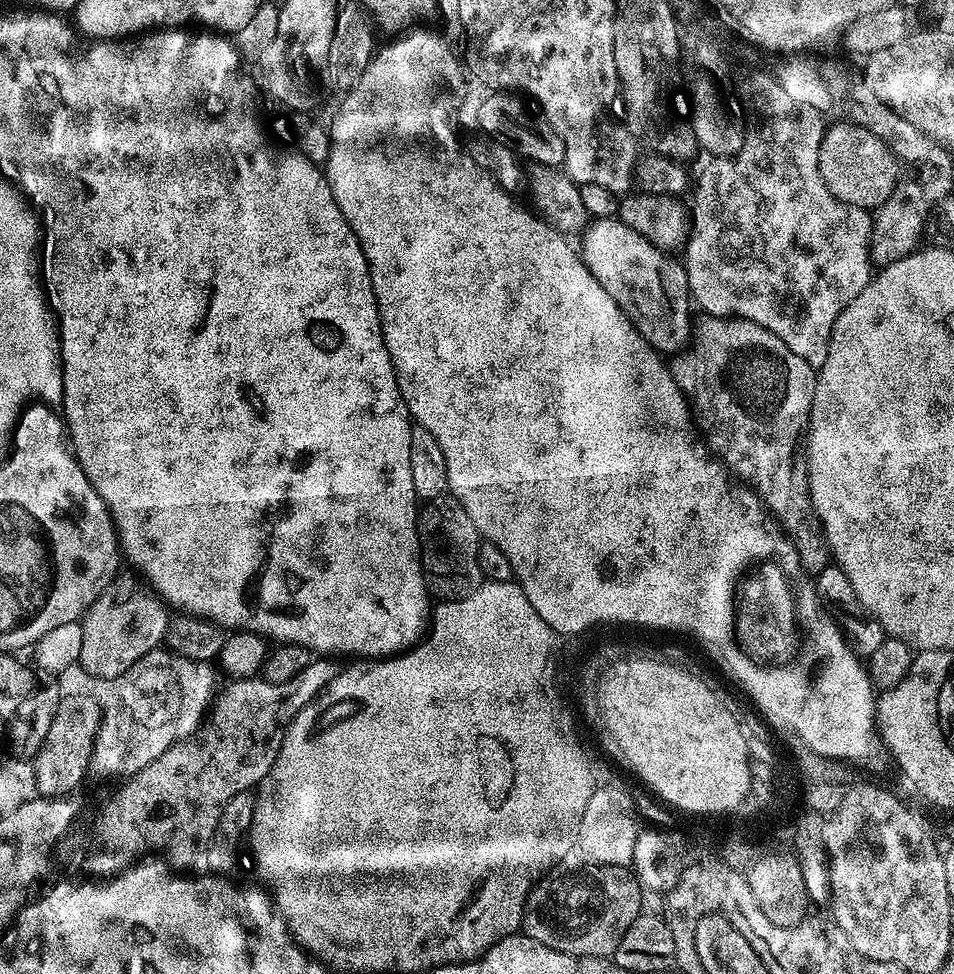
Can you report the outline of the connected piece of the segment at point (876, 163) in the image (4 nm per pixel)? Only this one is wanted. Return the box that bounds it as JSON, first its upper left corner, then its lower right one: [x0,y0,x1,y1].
[820,122,900,210]

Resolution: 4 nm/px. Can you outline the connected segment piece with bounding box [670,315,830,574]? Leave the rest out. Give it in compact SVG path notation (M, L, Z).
M705 315L703 319L704 321L702 321L700 325L698 325L699 323L695 325L694 335L691 337L687 347L677 351L670 360L672 377L676 385L680 387L685 399L688 400L688 408L692 412L694 427L697 433L702 437L703 443L708 445L708 451L712 453L713 457L715 457L737 481L740 479L742 483L749 484L749 486L752 487L751 491L764 501L776 523L784 529L784 535L791 540L792 545L798 550L801 569L808 574L819 574L819 572L830 563L830 553L828 545L824 542L824 531L820 528L820 519L814 510L812 499L808 493L808 467L805 466L803 462L801 448L802 437L805 435L808 426L808 415L812 409L812 403L814 402L814 386L816 385L817 369L812 368L810 362L806 362L806 358L798 358L798 354L794 354L794 350L790 350L790 346L786 346L786 342L782 342L782 338L778 338L778 334L770 334L770 330L766 330L754 322L741 320L739 318L725 318L723 316L710 315Z

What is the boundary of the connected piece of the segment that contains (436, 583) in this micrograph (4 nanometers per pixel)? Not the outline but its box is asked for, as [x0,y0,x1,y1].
[416,494,482,601]

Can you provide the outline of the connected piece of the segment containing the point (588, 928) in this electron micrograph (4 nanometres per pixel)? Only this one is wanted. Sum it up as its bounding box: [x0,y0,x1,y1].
[522,862,642,957]

